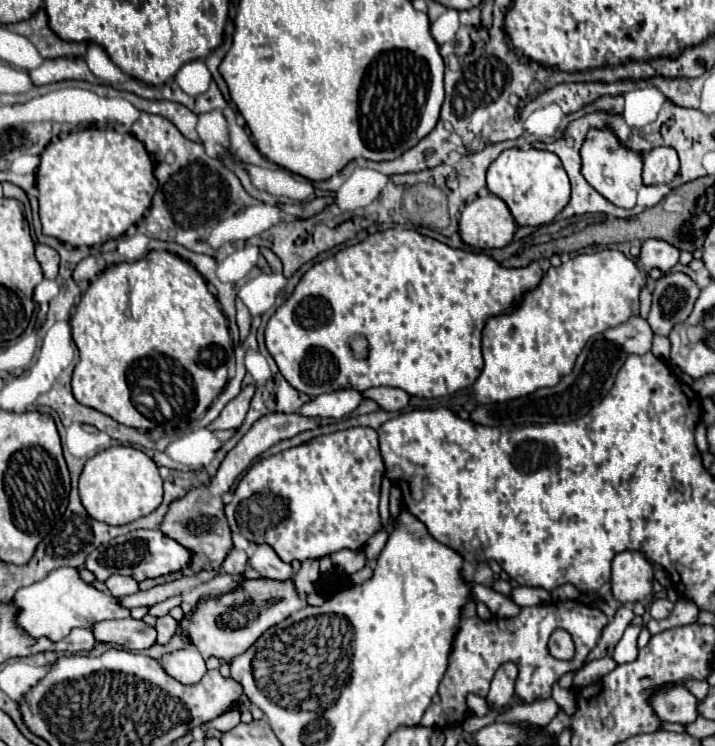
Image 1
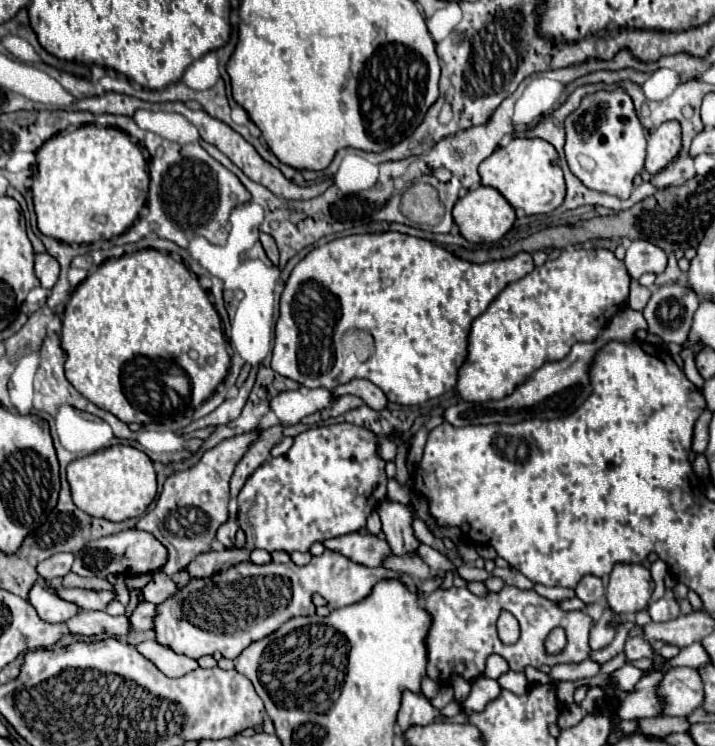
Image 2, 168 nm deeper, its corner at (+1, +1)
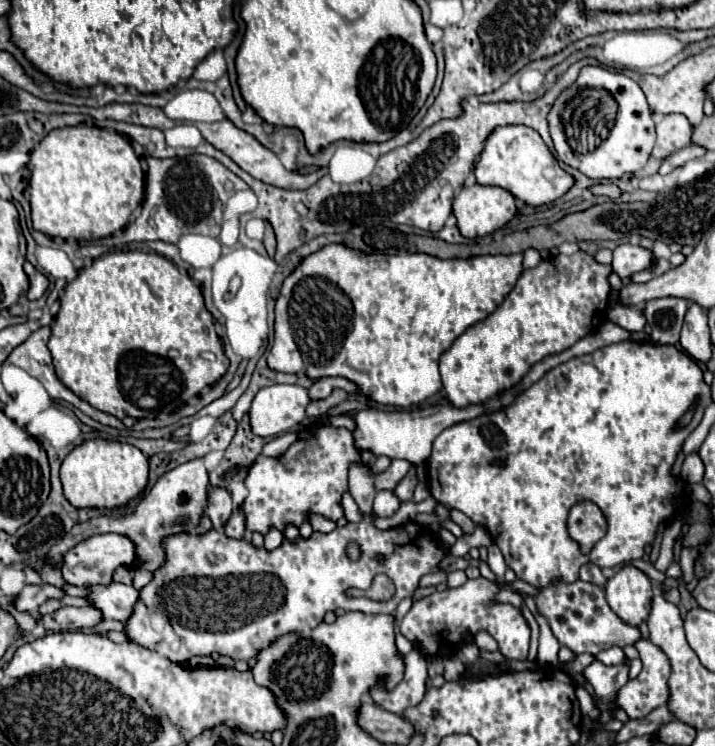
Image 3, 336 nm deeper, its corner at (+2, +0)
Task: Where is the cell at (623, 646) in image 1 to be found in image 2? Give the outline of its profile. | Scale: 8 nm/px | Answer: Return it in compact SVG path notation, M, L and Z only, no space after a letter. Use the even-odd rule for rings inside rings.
M660 672L646 674L636 684L636 688L618 704L616 716L622 718L622 720L660 716L662 714L662 700L660 700L660 696L656 692L660 680L662 680Z

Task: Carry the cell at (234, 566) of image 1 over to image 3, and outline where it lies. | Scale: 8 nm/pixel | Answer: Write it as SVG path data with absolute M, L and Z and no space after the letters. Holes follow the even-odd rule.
M213 489L209 495L209 505L205 509L205 515L211 519L215 531L223 531L225 523L233 515L233 509L235 507L231 503L231 495L225 489Z

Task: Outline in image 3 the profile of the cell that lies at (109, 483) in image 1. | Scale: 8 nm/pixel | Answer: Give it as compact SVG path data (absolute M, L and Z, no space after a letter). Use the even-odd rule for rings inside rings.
M93 439L75 447L61 463L61 483L67 501L79 509L119 509L127 507L145 491L149 477L147 457L129 443Z

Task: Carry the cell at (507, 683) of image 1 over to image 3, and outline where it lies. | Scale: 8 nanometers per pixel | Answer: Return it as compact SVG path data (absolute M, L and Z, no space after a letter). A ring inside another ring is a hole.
M481 631L479 635L475 635L475 643L477 643L477 647L479 647L481 651L489 651L489 653L497 651L497 643L495 643L495 639L493 639L491 635L487 635L485 631Z

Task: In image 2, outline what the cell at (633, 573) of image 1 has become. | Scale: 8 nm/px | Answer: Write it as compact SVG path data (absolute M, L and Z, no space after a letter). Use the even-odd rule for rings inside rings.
M616 564L606 586L608 606L618 614L636 614L650 602L654 584L642 564Z

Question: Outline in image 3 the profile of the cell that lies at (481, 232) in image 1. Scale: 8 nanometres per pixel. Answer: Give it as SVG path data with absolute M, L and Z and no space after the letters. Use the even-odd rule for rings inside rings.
M463 187L453 201L457 227L467 239L483 237L505 227L515 213L515 197L501 187Z

